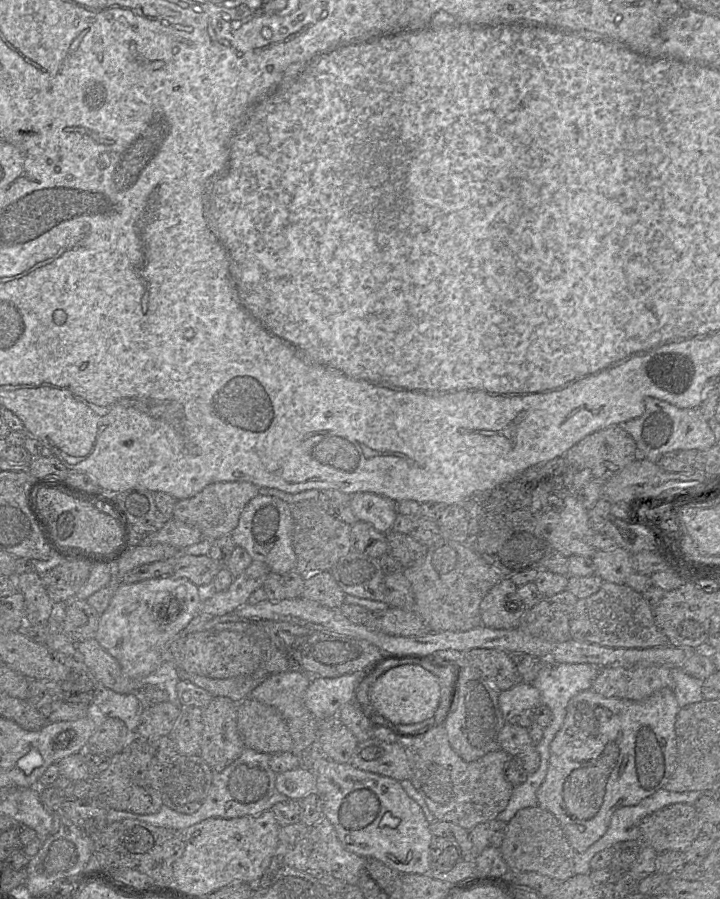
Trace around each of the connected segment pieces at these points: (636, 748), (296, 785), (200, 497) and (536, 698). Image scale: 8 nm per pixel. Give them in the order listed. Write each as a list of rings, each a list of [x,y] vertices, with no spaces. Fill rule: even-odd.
[[[671,687],[662,688],[646,699],[635,701],[617,697],[604,697],[593,689],[579,692],[570,699],[566,708],[566,716],[560,730],[550,744],[550,758],[546,777],[537,790],[538,806],[552,813],[559,821],[563,833],[575,853],[585,852],[597,842],[607,831],[611,816],[622,807],[635,806],[643,799],[665,788],[676,767],[678,749],[675,722],[679,711],[677,697]]]
[[[299,766],[277,774],[275,785],[288,799],[301,800],[315,791],[315,776],[310,769]]]
[[[216,482],[205,486],[191,498],[178,500],[172,518],[197,528],[204,539],[215,540],[230,536],[248,502],[259,494],[257,485],[250,482]]]
[[[520,682],[508,690],[499,691],[498,703],[505,722],[509,722],[524,710],[540,705],[541,695],[532,683]]]

